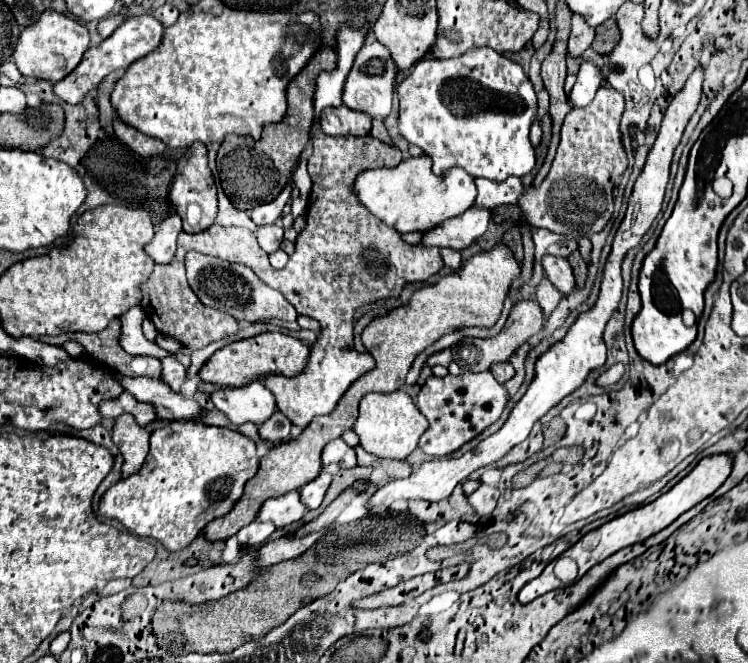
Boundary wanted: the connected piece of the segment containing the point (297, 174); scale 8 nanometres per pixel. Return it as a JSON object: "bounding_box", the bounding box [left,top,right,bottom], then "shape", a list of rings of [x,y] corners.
{"bounding_box":[292,148,312,200],"shape":[[[310,148],[302,154],[302,158],[300,158],[300,162],[298,162],[296,170],[294,170],[294,176],[292,176],[296,188],[300,190],[300,196],[302,196],[304,200],[308,200],[310,190],[312,190],[312,180],[310,180],[308,172],[306,172],[306,160],[308,160],[308,154],[310,154]]]}

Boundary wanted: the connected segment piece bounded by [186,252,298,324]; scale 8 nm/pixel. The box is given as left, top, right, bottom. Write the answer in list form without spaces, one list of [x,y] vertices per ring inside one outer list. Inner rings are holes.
[[[188,252],[186,254],[186,276],[188,284],[194,290],[194,294],[200,298],[200,302],[208,308],[226,312],[234,316],[238,322],[260,322],[266,318],[278,318],[284,322],[296,320],[296,310],[290,306],[290,302],[276,290],[266,288],[254,276],[254,272],[242,264],[228,264],[226,260],[218,260],[214,256],[206,256],[200,252]]]

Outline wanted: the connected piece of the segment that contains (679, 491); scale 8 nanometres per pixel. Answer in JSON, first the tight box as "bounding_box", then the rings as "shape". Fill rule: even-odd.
{"bounding_box":[564,454,732,578],"shape":[[[712,454],[712,456],[704,456],[690,474],[686,474],[676,486],[672,486],[666,494],[662,494],[660,498],[656,498],[654,502],[650,504],[644,504],[644,506],[638,506],[622,516],[616,516],[612,518],[610,522],[602,524],[600,528],[588,532],[586,536],[582,536],[574,546],[570,546],[564,556],[576,560],[578,564],[578,578],[584,576],[592,566],[596,566],[598,562],[602,562],[604,558],[612,556],[614,552],[626,548],[626,546],[632,546],[636,542],[642,542],[646,538],[650,538],[652,534],[660,532],[662,528],[666,528],[670,522],[674,522],[682,512],[690,510],[692,506],[696,506],[698,502],[702,502],[704,498],[708,498],[710,494],[714,494],[722,484],[724,480],[730,476],[732,472],[732,454]]]}

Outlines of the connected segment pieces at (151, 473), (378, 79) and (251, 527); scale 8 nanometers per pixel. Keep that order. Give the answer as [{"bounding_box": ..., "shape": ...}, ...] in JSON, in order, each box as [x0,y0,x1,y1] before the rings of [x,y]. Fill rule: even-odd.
[{"bounding_box":[98,422,260,550],"shape":[[[198,422],[168,424],[152,432],[150,454],[142,468],[108,488],[98,512],[118,520],[136,536],[154,538],[168,550],[182,550],[208,522],[232,510],[244,484],[258,472],[260,458],[256,444],[240,432]],[[150,458],[156,466],[150,466]]]},{"bounding_box":[342,42,394,118],"shape":[[[370,42],[360,48],[356,54],[354,66],[344,82],[344,94],[342,104],[368,114],[370,118],[386,118],[392,108],[392,86],[394,86],[394,60],[390,58],[390,52],[380,42]]]},{"bounding_box":[236,520,276,548],"shape":[[[254,520],[254,522],[250,522],[248,526],[244,526],[244,528],[236,534],[236,538],[238,538],[240,546],[252,548],[252,546],[264,544],[264,542],[270,538],[270,534],[272,534],[274,530],[276,530],[276,526],[272,526],[270,522]]]}]

